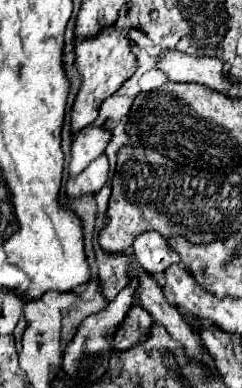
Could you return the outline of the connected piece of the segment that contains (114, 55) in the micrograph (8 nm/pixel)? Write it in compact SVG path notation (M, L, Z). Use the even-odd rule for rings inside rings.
M105 28L93 38L85 38L75 48L75 70L81 74L81 88L75 96L73 110L71 110L71 130L79 132L85 126L93 124L99 116L99 106L105 98L109 98L113 92L119 90L119 86L133 76L135 72L135 54L131 52L131 40L127 36L127 30L115 30Z

